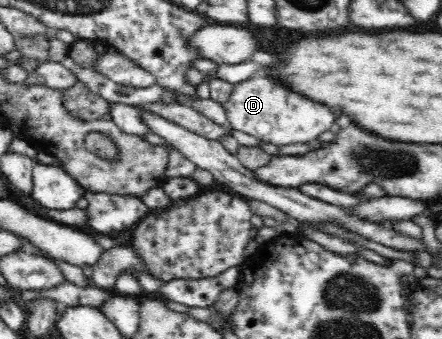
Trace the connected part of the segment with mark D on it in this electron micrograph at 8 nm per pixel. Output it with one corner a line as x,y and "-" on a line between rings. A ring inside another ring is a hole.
250,77
236,83
233,93
222,106
231,127
278,147
290,143
309,143
324,131
329,131
335,123
331,107
303,97
273,77

